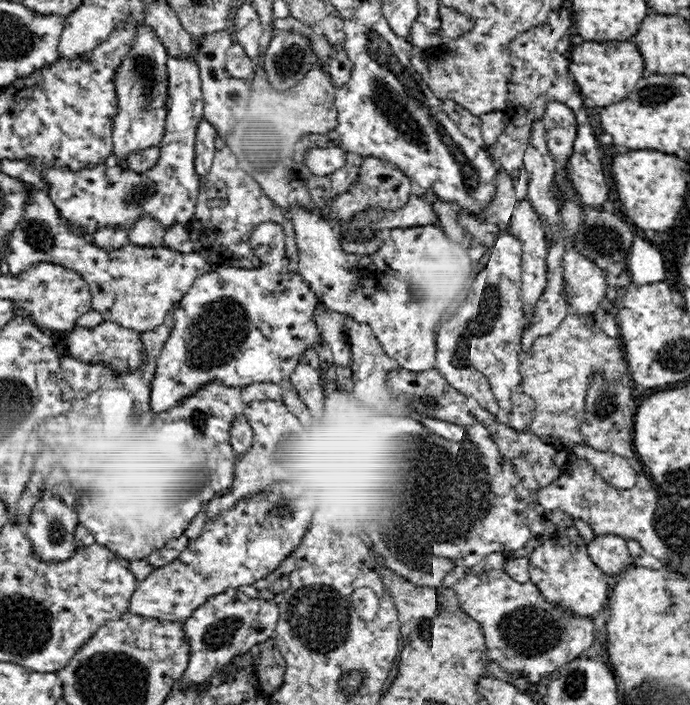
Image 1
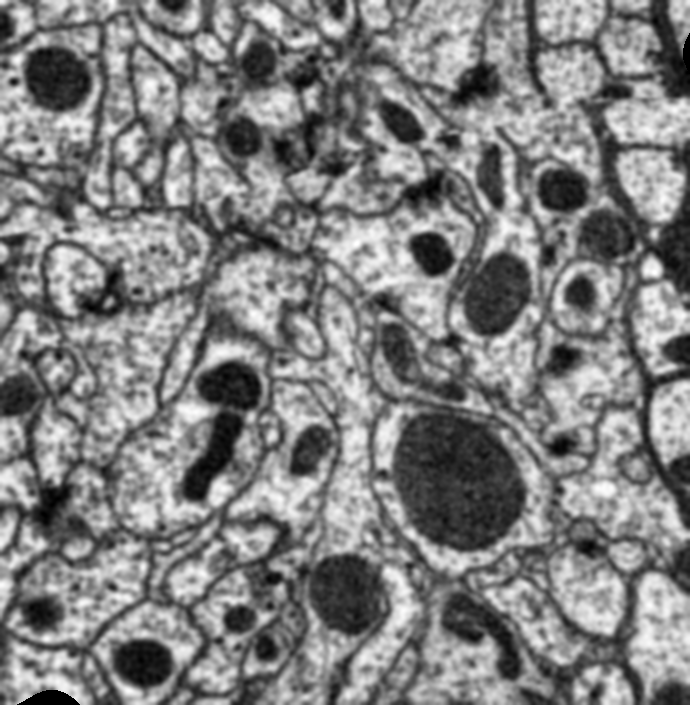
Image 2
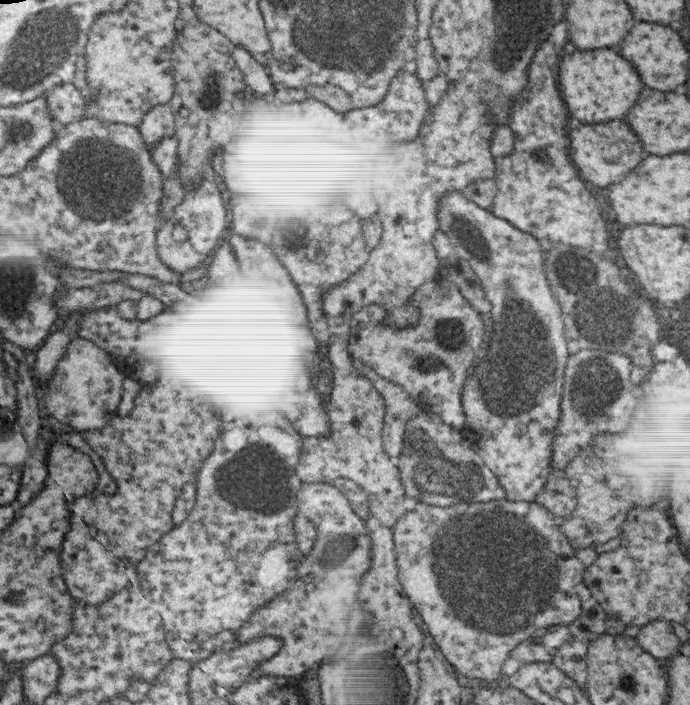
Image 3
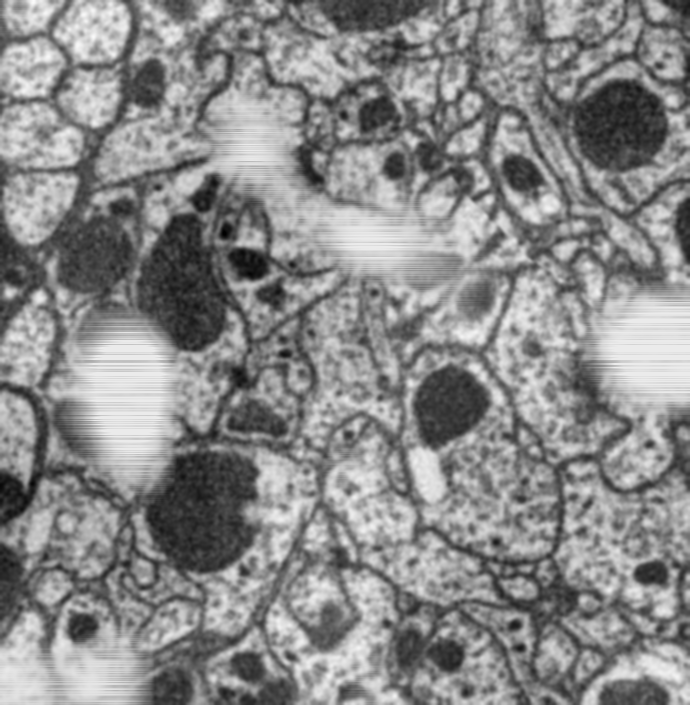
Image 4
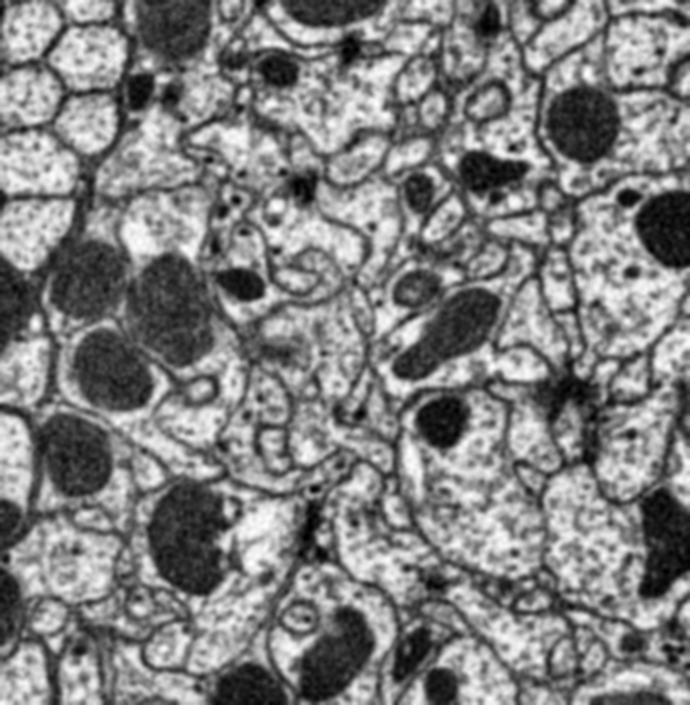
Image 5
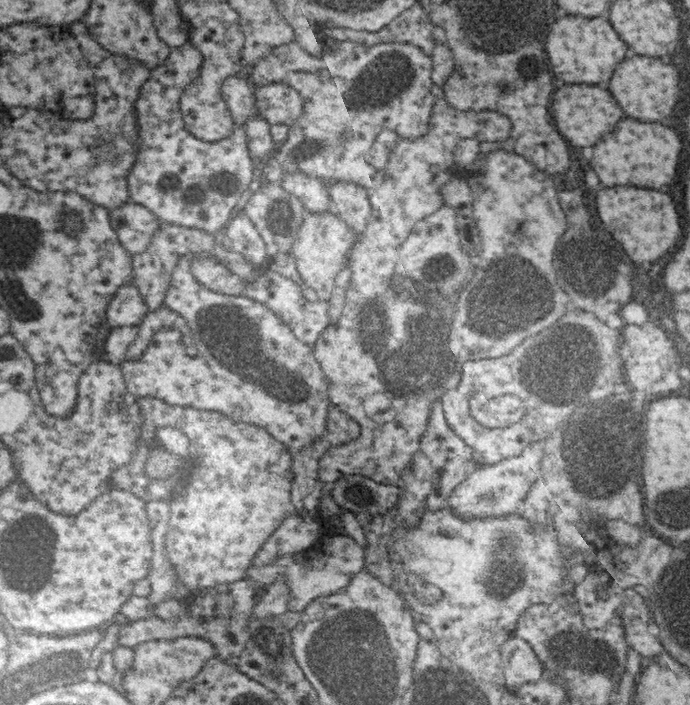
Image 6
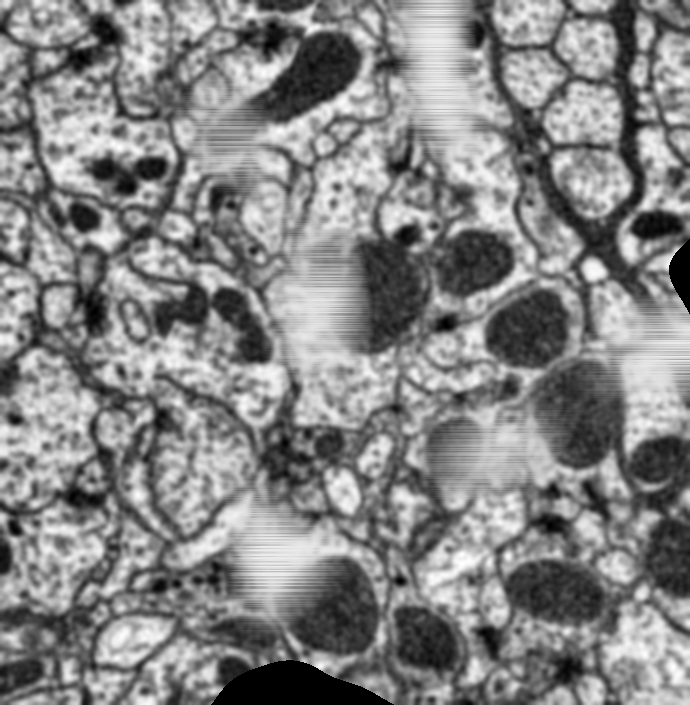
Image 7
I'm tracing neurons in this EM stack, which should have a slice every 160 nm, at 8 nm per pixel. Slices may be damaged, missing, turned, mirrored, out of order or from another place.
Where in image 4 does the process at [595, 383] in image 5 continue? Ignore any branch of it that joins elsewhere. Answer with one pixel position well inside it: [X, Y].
[640, 457]

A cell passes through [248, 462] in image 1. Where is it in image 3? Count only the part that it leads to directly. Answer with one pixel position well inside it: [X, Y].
[312, 618]

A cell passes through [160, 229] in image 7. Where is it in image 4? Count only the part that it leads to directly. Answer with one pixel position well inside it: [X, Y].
[436, 201]

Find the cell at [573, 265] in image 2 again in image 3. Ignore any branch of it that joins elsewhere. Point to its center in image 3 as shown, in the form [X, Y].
[597, 399]

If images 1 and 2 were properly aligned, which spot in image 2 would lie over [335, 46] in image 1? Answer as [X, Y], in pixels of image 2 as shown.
[312, 22]

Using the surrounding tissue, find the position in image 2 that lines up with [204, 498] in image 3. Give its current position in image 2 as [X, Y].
[175, 399]

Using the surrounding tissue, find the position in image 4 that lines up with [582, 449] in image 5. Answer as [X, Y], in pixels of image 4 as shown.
[593, 432]

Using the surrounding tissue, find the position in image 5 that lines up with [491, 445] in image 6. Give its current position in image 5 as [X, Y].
[206, 431]

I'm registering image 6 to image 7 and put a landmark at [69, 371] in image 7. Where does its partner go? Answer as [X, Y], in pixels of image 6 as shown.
[117, 380]

